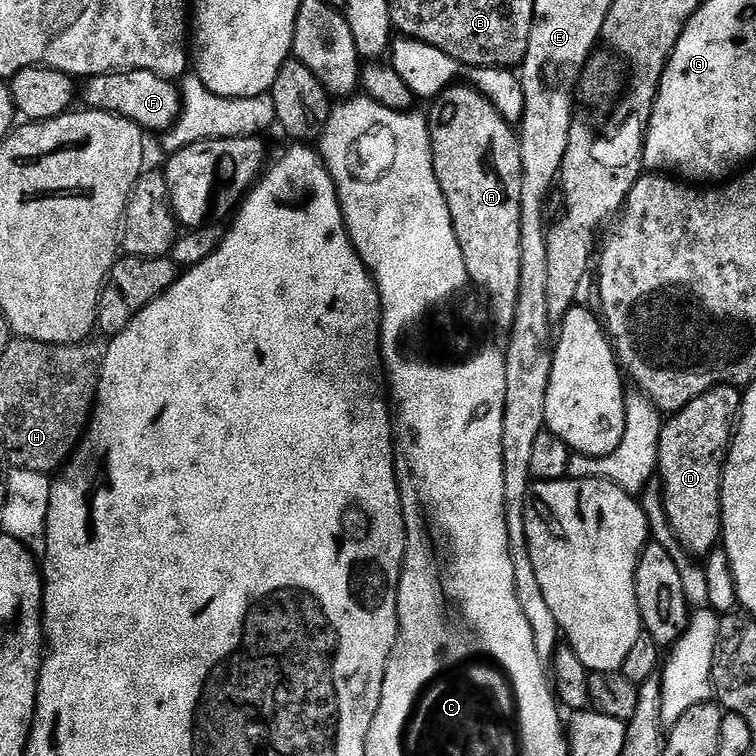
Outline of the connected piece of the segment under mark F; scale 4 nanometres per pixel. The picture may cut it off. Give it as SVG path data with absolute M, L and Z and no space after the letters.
M133 68L118 72L105 72L89 77L84 90L85 104L91 111L110 112L132 120L145 133L163 134L180 117L180 89L167 76L159 76L150 70Z

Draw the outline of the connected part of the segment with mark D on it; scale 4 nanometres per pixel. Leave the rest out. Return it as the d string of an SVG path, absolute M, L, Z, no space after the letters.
M719 384L706 394L694 398L680 412L671 413L663 421L658 446L658 479L663 484L665 514L676 540L692 558L704 558L721 543L720 511L724 462L732 447L732 437L740 418L742 392L731 384Z

